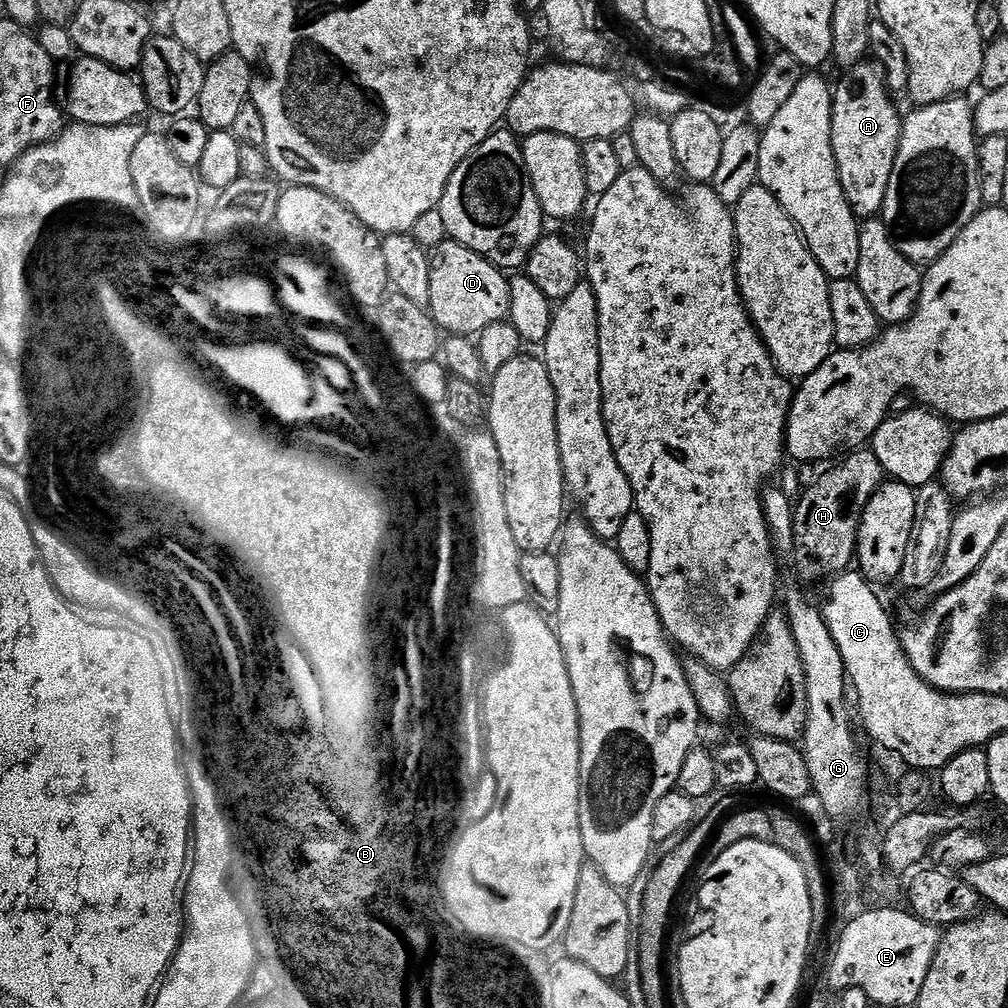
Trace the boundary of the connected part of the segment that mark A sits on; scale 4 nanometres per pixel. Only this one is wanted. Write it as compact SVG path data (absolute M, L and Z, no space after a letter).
M858 63L841 76L844 77L840 85L835 85L832 97L832 149L838 178L857 217L876 218L884 207L886 186L890 186L890 170L894 170L894 158L898 154L902 116L892 105L893 97L883 75L871 63Z

